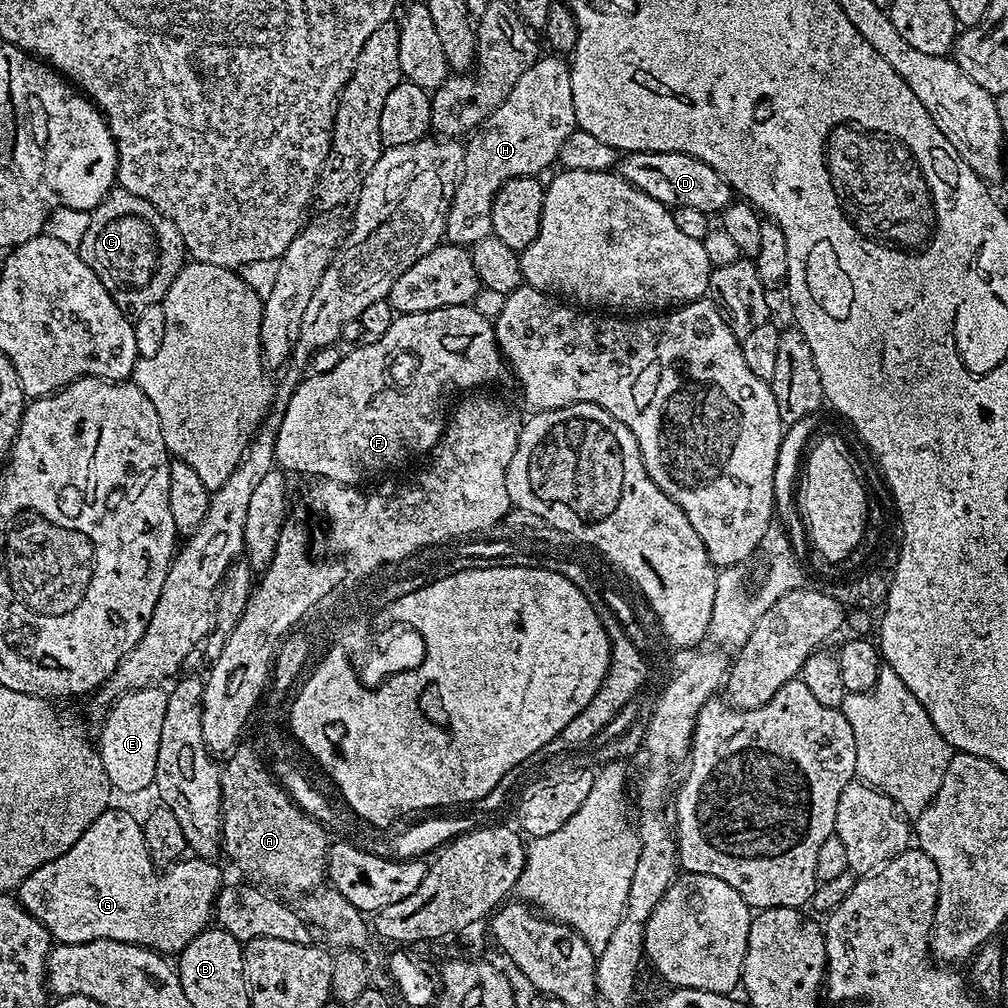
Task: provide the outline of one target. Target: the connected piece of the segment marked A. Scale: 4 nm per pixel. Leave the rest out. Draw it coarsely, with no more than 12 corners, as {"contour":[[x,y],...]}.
{"contour":[[254,749],[220,770],[223,851],[296,892],[329,833]]}

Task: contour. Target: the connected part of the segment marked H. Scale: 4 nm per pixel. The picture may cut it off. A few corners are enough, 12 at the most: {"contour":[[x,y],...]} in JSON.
{"contour":[[540,59],[471,133],[447,243],[493,235],[492,204],[555,165],[576,129],[569,61]]}

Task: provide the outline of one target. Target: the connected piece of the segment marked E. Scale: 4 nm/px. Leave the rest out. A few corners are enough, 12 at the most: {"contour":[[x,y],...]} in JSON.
{"contour":[[133,688],[105,711],[98,751],[113,788],[155,781],[169,691]]}

